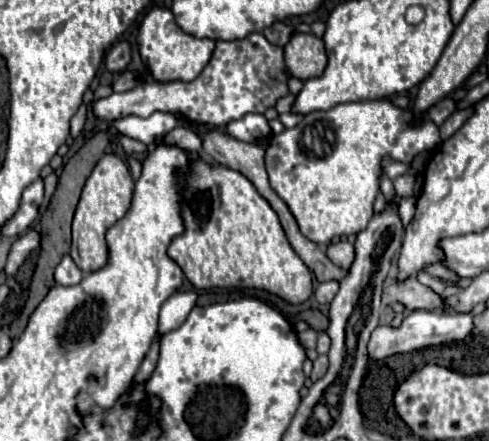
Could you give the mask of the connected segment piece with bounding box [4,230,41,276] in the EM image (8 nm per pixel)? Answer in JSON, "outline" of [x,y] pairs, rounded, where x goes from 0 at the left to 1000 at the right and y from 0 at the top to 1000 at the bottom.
{"outline":[[[57,522],[49,535],[41,535],[25,562],[20,562],[20,576],[16,576],[16,590],[12,590],[12,608],[8,617],[16,626],[29,626],[33,612],[45,603],[45,594],[53,590],[53,580],[67,567],[82,558],[82,531],[72,522]]]}

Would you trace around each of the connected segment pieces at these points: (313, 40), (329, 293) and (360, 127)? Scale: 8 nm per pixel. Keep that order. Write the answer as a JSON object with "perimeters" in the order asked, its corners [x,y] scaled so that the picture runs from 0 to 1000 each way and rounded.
{"perimeters":[[[[601,77],[581,109],[581,136],[605,177],[650,177],[667,154],[667,109],[642,77]]],[[[667,635],[667,639],[650,644],[650,653],[642,658],[642,676],[654,689],[675,689],[679,676],[687,671],[687,662],[691,662],[691,635]]],[[[798,227],[708,231],[663,254],[626,259],[618,272],[626,281],[581,295],[548,322],[544,385],[552,422],[589,463],[630,544],[671,553],[683,535],[744,522],[765,485],[761,463],[773,440],[781,354],[793,349],[838,372],[851,349],[904,322],[883,272],[843,290],[834,286],[838,268],[834,249],[802,240]]]]}

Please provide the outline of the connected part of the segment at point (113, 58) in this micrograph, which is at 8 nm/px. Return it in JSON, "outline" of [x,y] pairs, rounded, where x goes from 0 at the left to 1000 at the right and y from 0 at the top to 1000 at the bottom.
{"outline":[[[237,95],[217,122],[217,154],[225,163],[249,163],[270,136],[270,113],[262,95]]]}

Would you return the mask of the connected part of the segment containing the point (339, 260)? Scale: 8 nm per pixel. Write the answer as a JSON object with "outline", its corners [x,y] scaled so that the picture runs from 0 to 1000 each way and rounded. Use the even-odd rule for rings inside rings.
{"outline":[[[695,544],[687,553],[675,553],[675,558],[667,558],[663,571],[675,585],[675,594],[699,612],[712,612],[724,590],[724,558],[712,544]]]}

